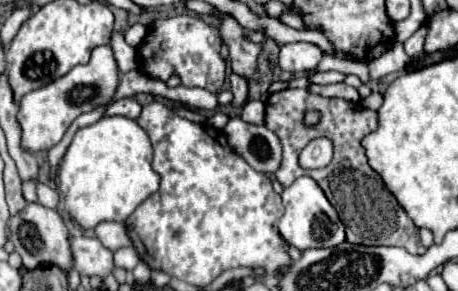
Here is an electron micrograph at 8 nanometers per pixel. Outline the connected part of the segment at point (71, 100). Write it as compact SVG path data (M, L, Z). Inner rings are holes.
M98 46L92 50L88 64L72 68L66 76L22 96L18 108L18 124L22 128L22 148L28 152L42 152L56 146L68 126L82 112L90 112L100 104L108 104L118 86L118 66L110 46Z

